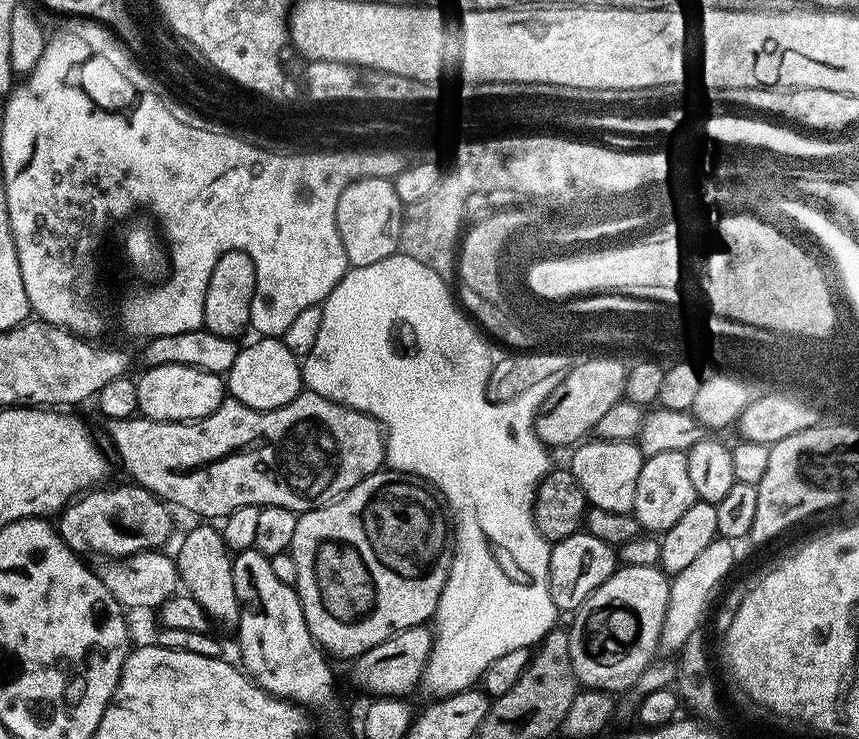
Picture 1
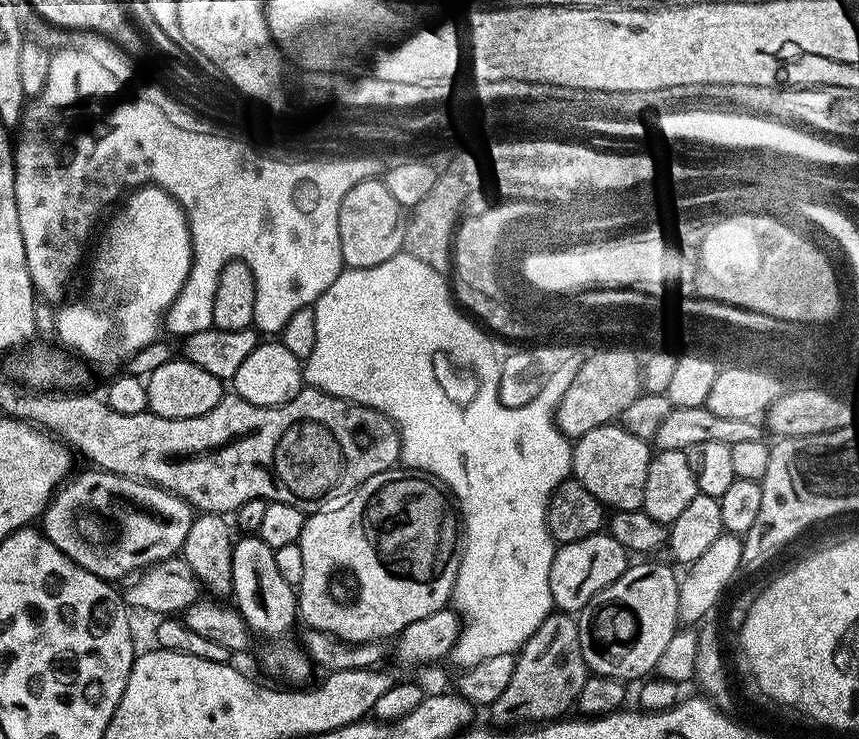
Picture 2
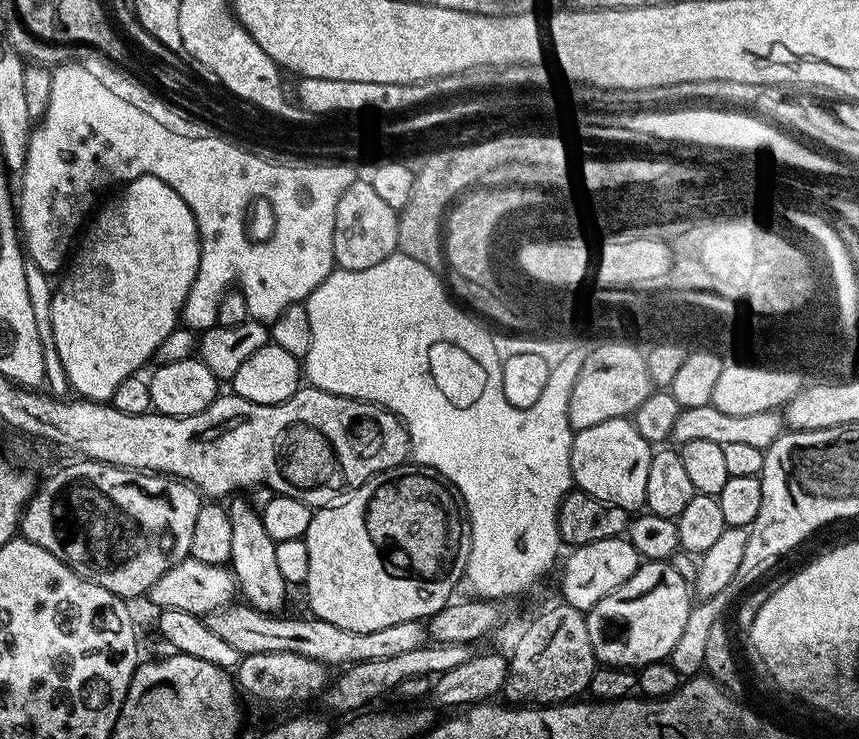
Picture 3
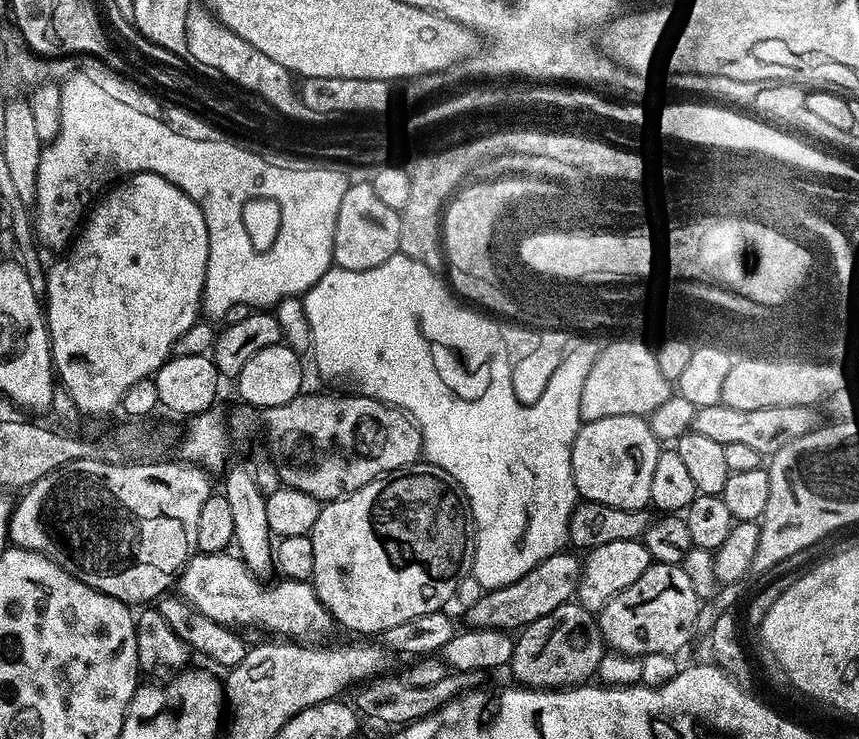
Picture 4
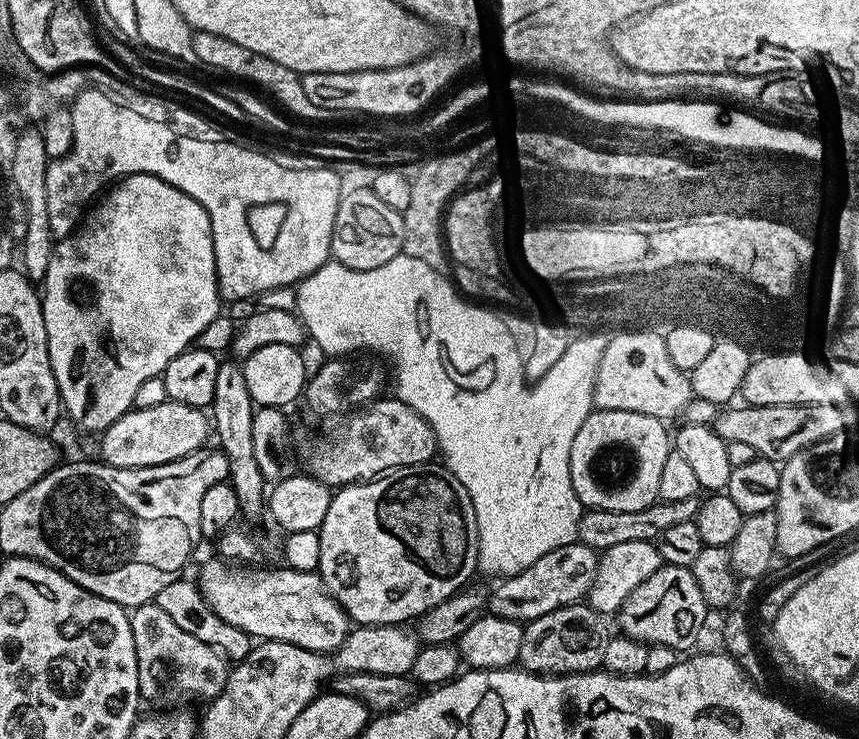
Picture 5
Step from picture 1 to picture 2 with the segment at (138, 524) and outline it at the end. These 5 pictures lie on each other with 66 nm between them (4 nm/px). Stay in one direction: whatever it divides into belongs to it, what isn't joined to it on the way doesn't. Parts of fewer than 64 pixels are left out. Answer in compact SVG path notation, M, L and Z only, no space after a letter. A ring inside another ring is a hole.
M88 470L92 472L77 471L75 475L64 481L56 490L56 495L48 503L48 507L42 513L42 531L48 540L54 542L54 546L58 546L58 550L62 550L62 554L66 554L78 566L82 566L86 570L90 570L90 574L94 574L98 578L109 582L120 582L125 579L122 574L122 562L126 560L126 556L134 556L144 550L146 556L150 558L150 566L160 564L163 560L173 559L183 549L186 534L190 534L190 526L194 519L194 509L191 504L187 504L181 496L175 496L172 504L178 504L178 508L174 506L156 506L160 496L166 494L158 494L159 486L151 484L149 480L135 480L129 476L122 474L114 474L103 470ZM126 500L132 500L132 506L138 508L138 502L144 502L150 508L162 508L168 510L166 514L174 514L172 510L180 510L180 520L174 520L174 524L168 528L164 526L156 526L156 528L142 528L134 524L134 520L126 520L124 524L108 524L110 516L108 512L112 510L110 506L114 506L114 510L120 510L126 506Z

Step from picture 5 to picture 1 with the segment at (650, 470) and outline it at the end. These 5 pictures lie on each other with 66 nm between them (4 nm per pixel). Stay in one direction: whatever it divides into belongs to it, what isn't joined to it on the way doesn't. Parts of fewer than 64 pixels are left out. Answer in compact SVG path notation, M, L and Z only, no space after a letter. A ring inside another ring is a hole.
M592 438L581 443L572 456L570 471L584 492L584 499L593 508L607 512L631 513L634 486L645 462L645 455L635 443L626 440L601 440ZM589 443L589 444L588 444ZM581 447L581 448L580 448ZM580 448L580 449L579 449Z

